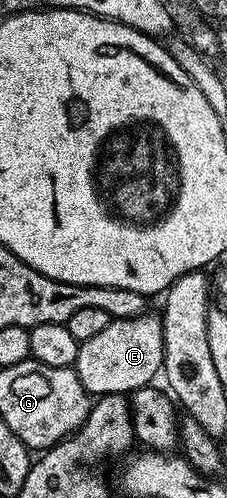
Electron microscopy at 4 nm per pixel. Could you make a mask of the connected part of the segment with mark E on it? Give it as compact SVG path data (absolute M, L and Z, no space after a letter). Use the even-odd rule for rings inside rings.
M145 312L133 318L114 318L98 336L80 343L80 351L76 357L75 372L78 380L88 389L89 395L102 394L131 395L132 391L140 390L153 381L152 378L161 373L164 364L164 329L157 315Z

